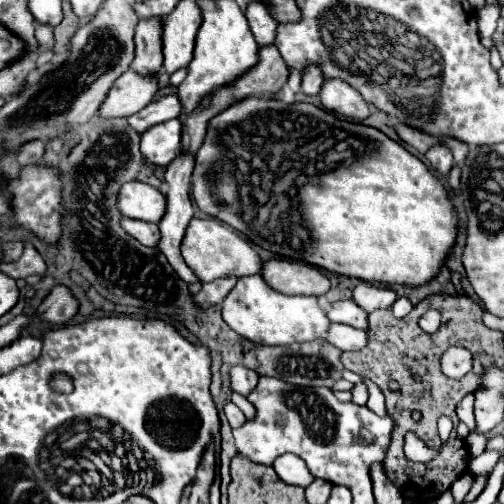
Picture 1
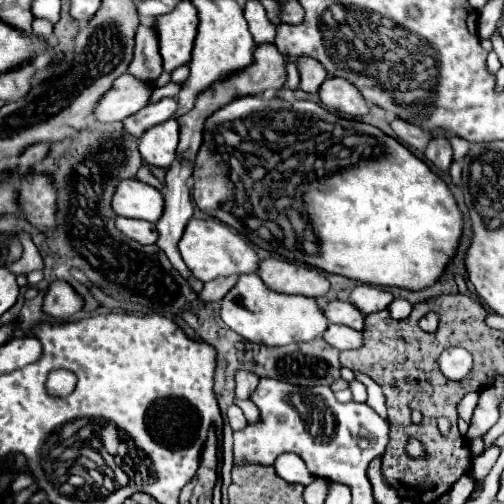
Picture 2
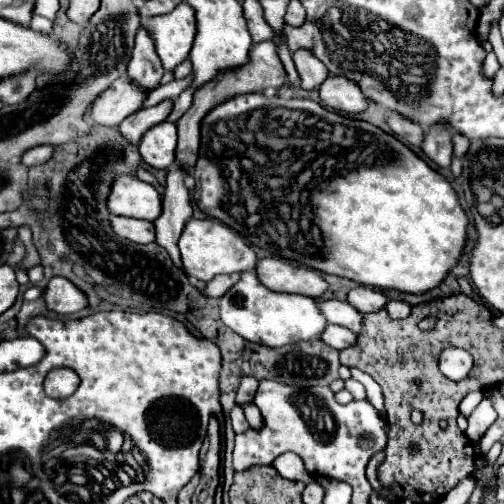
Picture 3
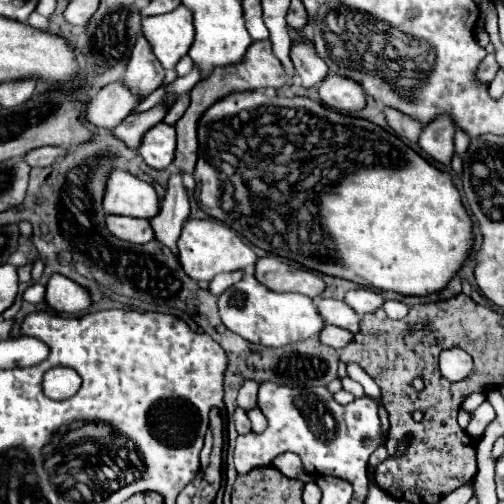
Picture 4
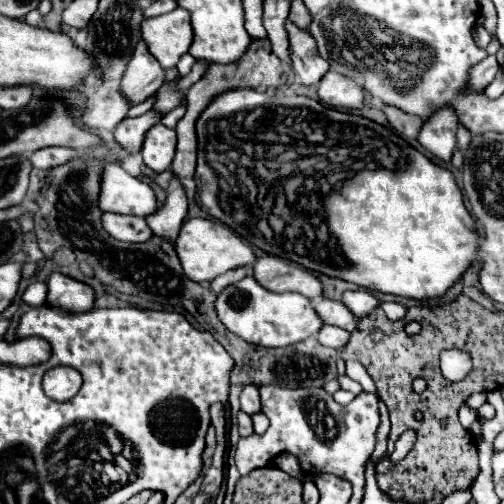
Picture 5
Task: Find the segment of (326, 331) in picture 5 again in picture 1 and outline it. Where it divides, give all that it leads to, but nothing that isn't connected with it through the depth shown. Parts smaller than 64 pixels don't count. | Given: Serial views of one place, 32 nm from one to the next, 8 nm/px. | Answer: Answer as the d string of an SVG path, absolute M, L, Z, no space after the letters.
M330 324L326 340L340 350L360 350L368 344L368 332L344 324Z

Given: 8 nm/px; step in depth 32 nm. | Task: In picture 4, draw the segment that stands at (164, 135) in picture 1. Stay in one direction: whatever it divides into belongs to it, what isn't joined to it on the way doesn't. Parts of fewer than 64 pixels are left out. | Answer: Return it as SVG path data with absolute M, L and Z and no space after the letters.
M164 122L150 128L144 134L142 144L138 148L144 162L156 170L164 170L172 164L174 150L176 150L176 130L174 126Z

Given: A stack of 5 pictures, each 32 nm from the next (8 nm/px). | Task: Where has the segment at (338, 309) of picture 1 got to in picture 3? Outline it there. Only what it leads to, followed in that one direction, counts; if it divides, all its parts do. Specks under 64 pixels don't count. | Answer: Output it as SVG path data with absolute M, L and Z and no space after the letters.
M324 300L318 302L324 318L328 320L328 324L338 324L338 326L346 326L354 332L360 332L362 328L362 314L356 312L356 308L352 308L348 302L340 302L340 300Z

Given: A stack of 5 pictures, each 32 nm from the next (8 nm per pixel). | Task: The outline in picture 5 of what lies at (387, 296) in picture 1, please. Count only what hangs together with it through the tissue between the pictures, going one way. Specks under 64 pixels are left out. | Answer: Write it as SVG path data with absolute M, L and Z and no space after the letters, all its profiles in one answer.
M354 290L354 292L344 292L342 302L358 316L364 318L368 312L372 312L376 306L380 306L380 300L370 292L370 290Z

